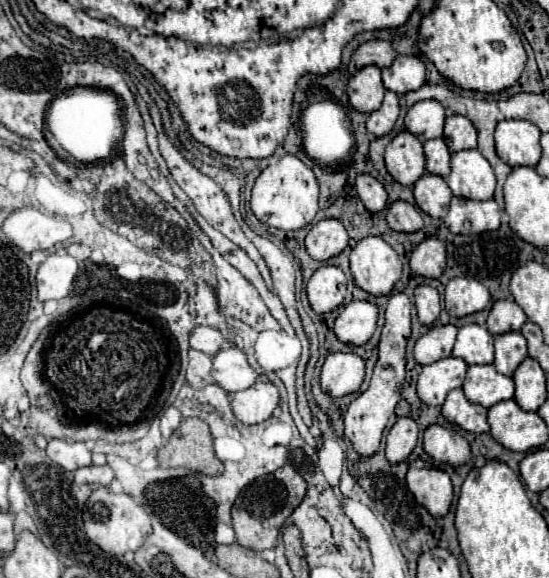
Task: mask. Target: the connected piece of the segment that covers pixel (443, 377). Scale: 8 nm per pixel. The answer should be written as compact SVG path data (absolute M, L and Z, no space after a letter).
M447 357L425 365L419 373L417 395L425 405L439 407L447 393L461 387L467 373L467 363L457 357Z

